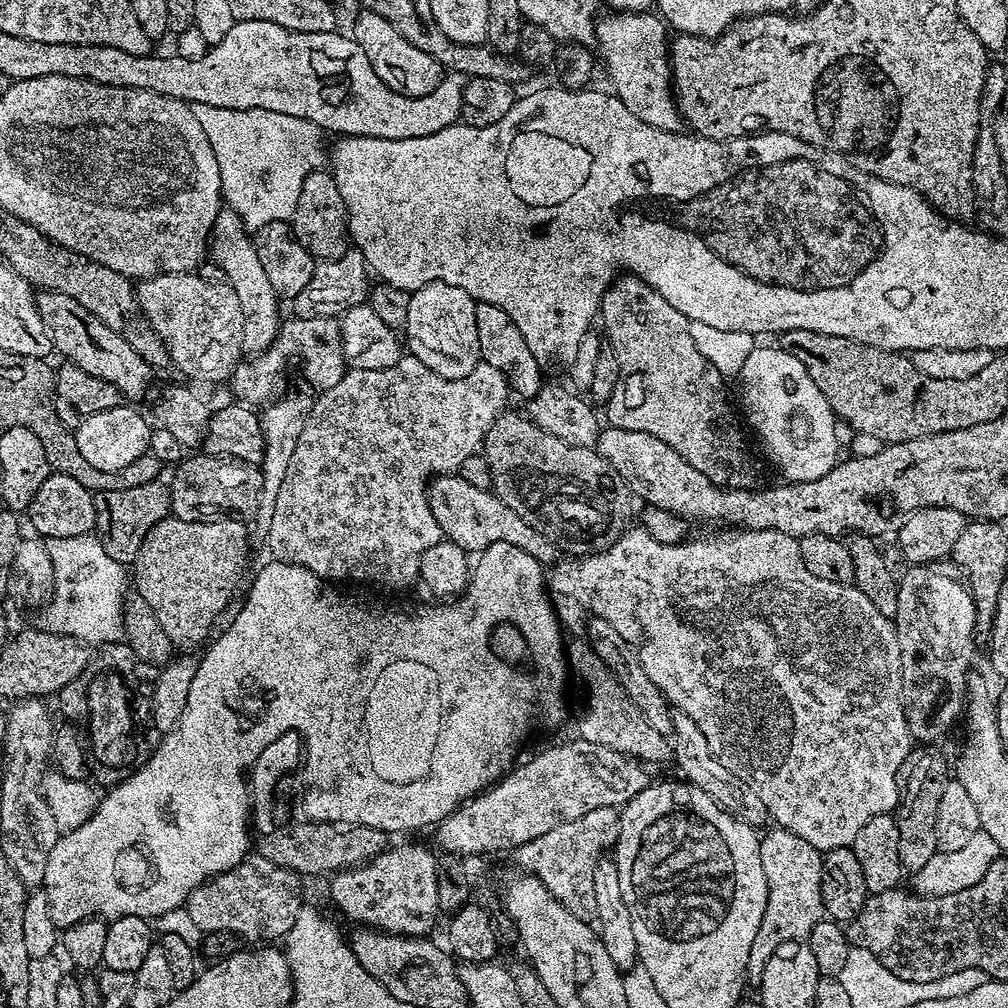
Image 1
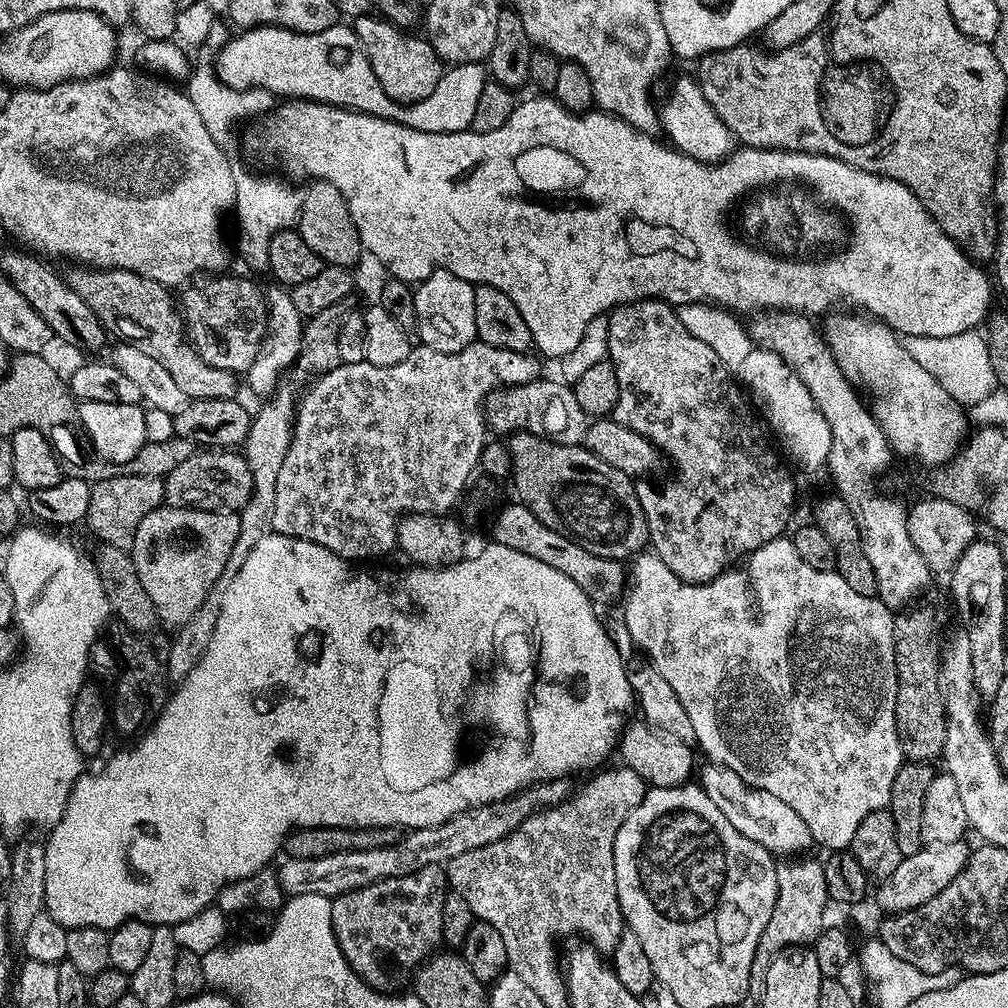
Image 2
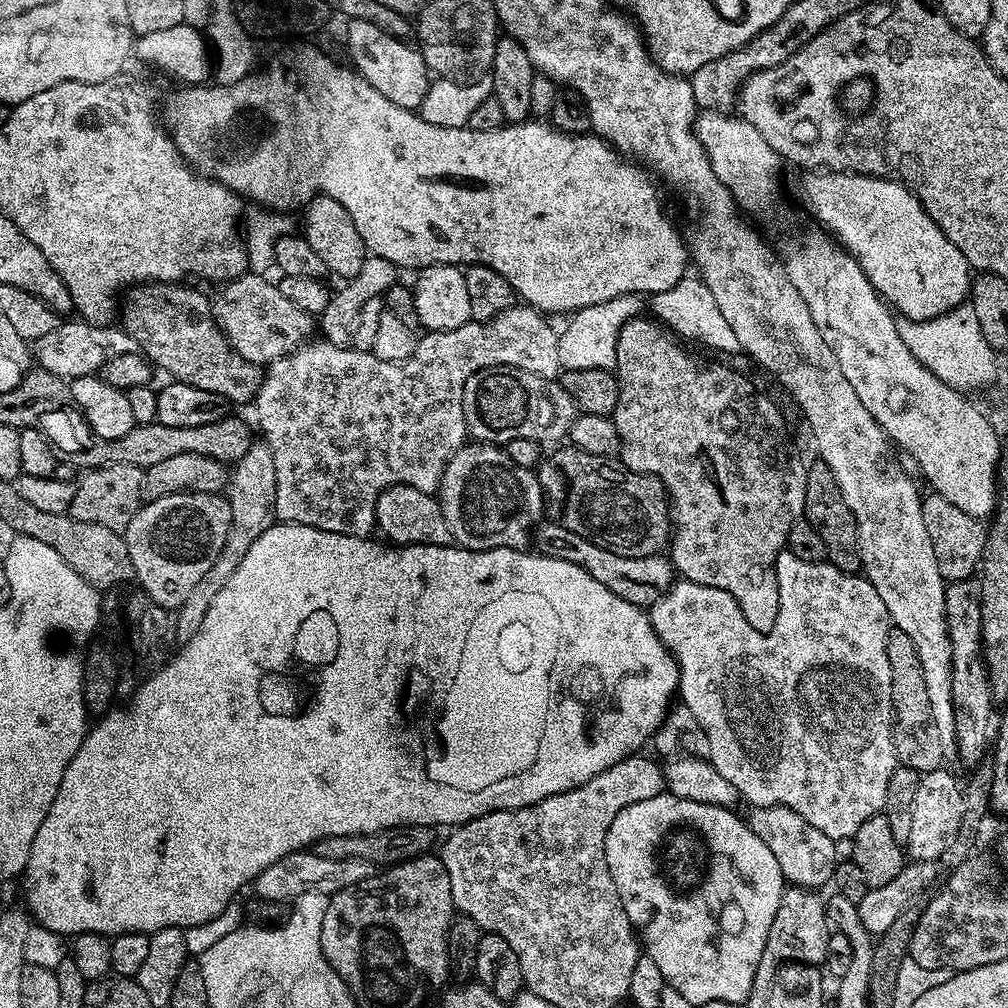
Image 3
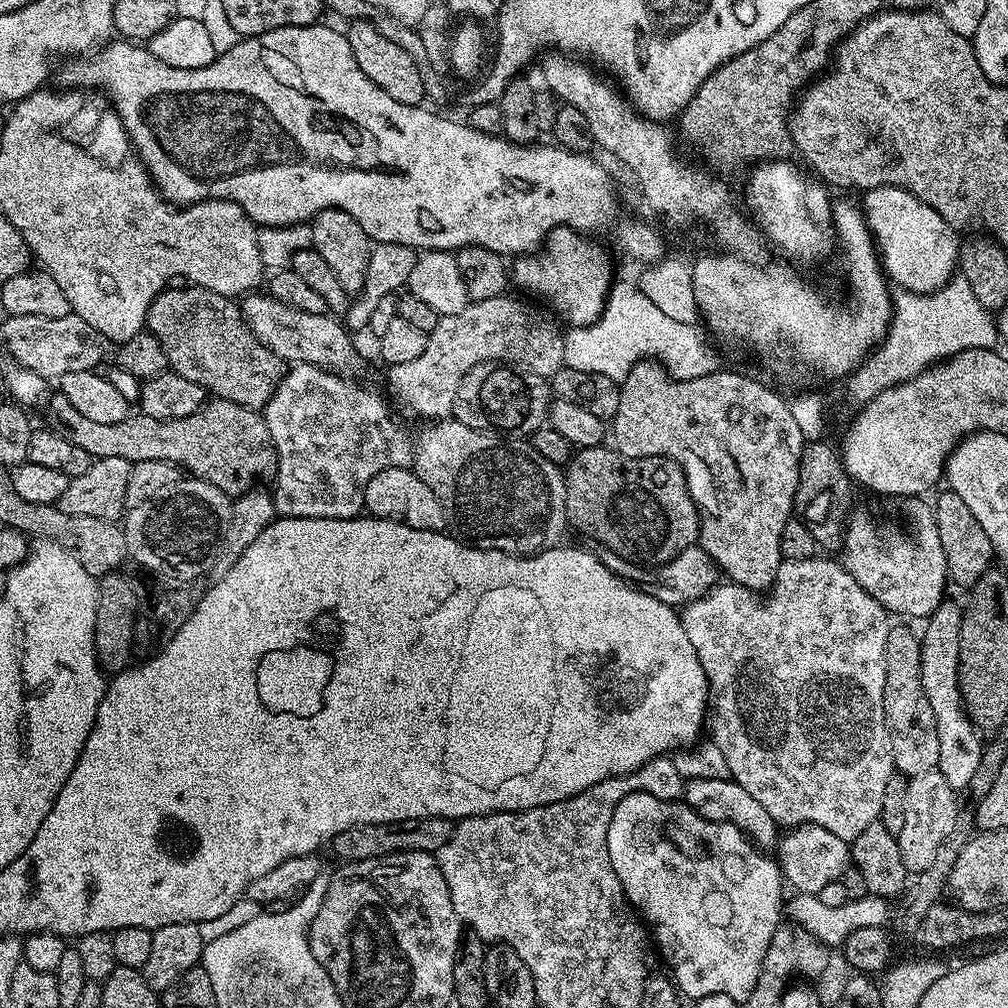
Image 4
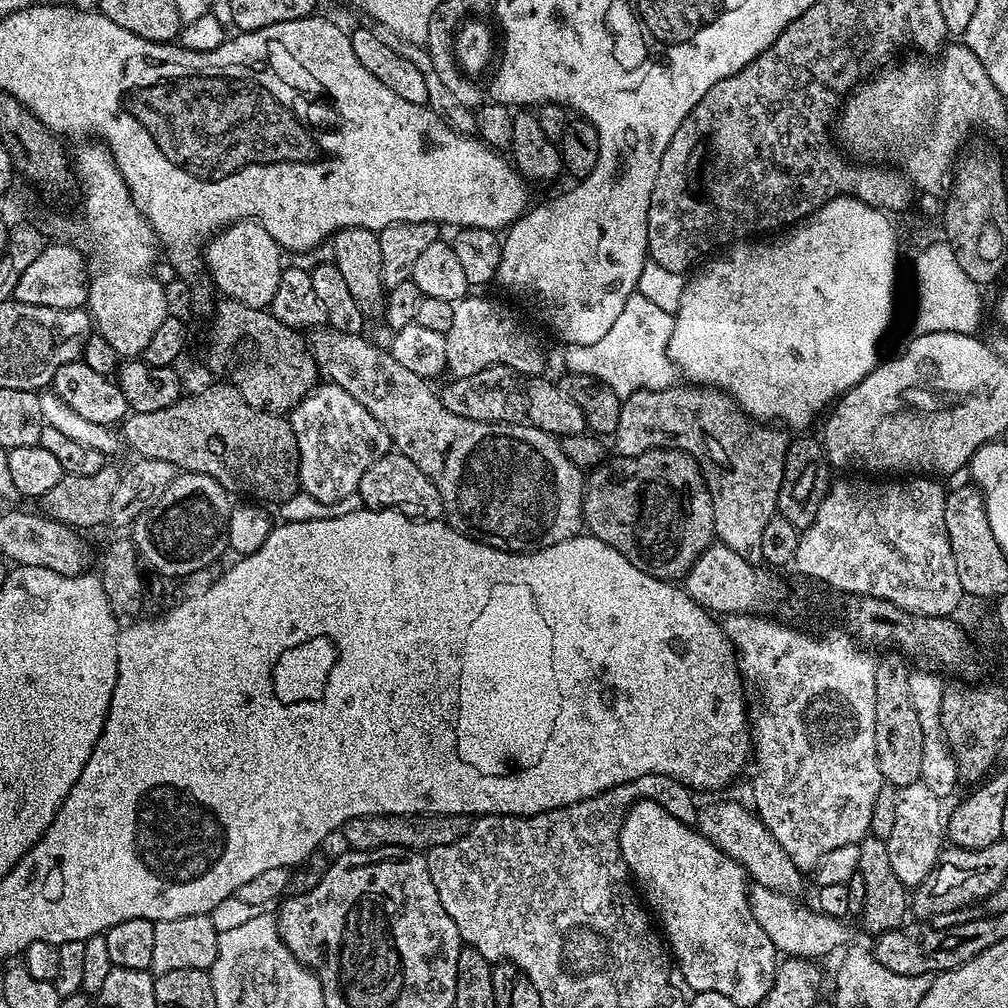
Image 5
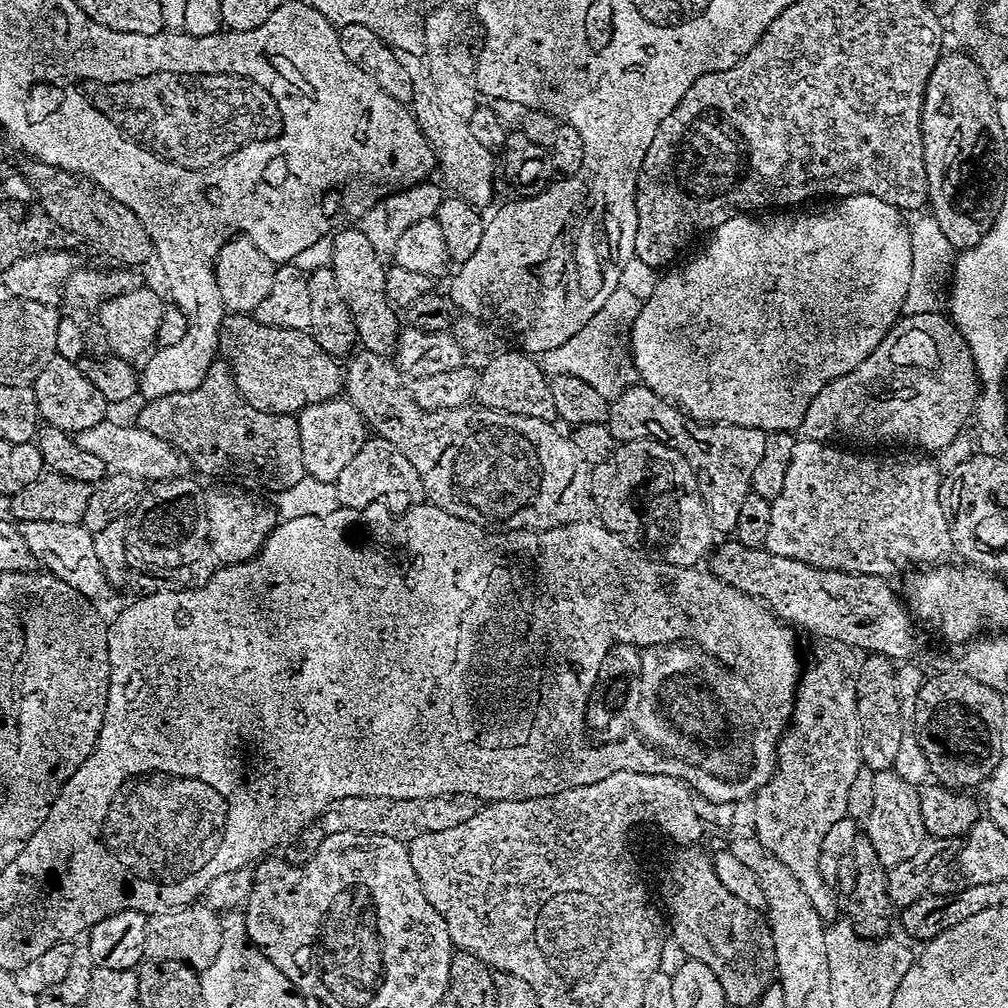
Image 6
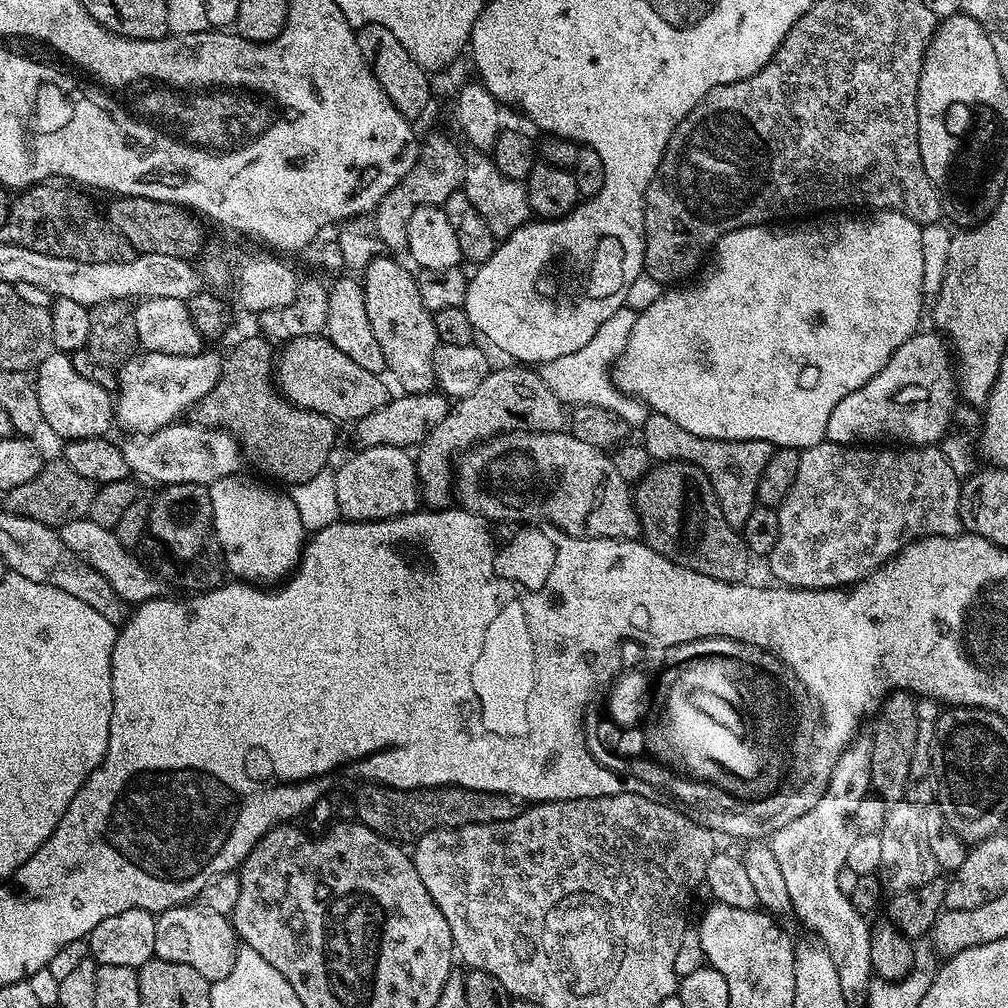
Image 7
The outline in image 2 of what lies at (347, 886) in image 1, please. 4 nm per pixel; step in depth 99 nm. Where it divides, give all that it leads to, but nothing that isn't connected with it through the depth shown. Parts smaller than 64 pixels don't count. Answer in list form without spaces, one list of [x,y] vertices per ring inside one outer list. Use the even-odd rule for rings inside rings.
[[[443,867],[418,870],[406,877],[386,878],[362,889],[342,893],[332,900],[332,925],[338,946],[354,974],[376,992],[396,994],[413,979],[414,973],[442,944],[442,906],[450,885]]]

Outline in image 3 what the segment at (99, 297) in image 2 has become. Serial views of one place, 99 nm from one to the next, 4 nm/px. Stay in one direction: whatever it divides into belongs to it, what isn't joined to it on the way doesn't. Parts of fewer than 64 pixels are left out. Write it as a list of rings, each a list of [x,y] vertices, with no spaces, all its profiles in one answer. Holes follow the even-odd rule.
[[[141,282],[129,287],[122,296],[122,316],[124,331],[134,338],[137,349],[157,369],[169,372],[173,381],[198,386],[198,390],[210,390],[210,394],[218,394],[226,398],[229,405],[244,404],[255,401],[256,391],[262,379],[261,365],[242,358],[229,344],[228,339],[220,331],[214,315],[214,304],[200,292],[192,288],[183,288],[180,282]]]

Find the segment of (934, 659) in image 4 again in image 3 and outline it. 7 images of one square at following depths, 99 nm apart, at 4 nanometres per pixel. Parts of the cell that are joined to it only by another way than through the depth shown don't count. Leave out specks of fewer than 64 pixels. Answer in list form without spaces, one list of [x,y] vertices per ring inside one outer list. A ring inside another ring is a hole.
[[[975,579],[958,580],[949,583],[944,589],[944,597],[946,598],[946,614],[948,615],[948,633],[950,634],[950,646],[952,647],[952,693],[954,694],[954,730],[956,731],[956,746],[954,749],[955,755],[960,755],[960,760],[969,766],[976,766],[985,759],[986,753],[990,748],[990,733],[994,728],[994,701],[992,698],[992,687],[988,681],[988,668],[984,665],[982,655],[982,645],[980,643],[980,635],[982,634],[982,614],[980,613],[980,586]]]

